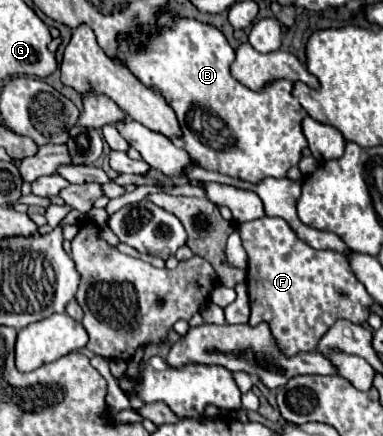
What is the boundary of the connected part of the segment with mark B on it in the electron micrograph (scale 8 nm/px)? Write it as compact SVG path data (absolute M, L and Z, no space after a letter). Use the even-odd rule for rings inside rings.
M176 17L172 27L160 27L158 23L144 31L138 29L140 37L132 39L128 33L118 33L118 57L144 81L144 85L156 85L172 105L182 135L174 139L178 147L184 147L192 159L194 165L218 171L224 175L240 177L246 181L260 181L264 177L284 177L286 171L294 165L298 165L302 157L302 149L308 145L306 137L302 133L302 119L308 115L304 107L292 97L292 83L286 79L276 79L266 83L260 91L252 91L240 81L236 81L230 75L230 63L232 63L232 47L214 25L188 19L188 17ZM192 105L198 107L198 115L194 115L194 123L188 125L186 115L192 109Z

